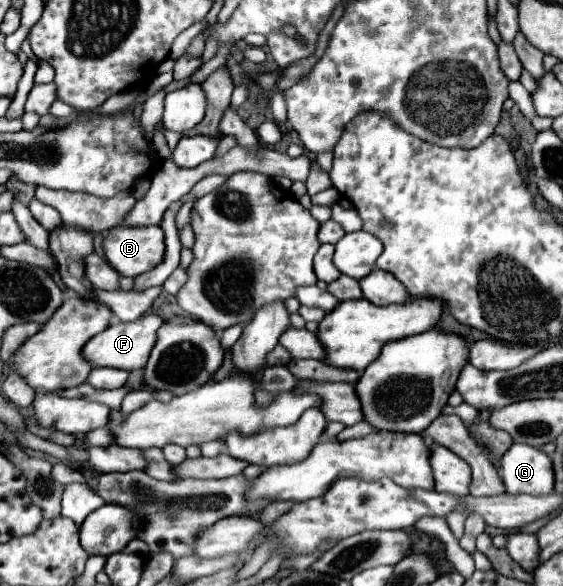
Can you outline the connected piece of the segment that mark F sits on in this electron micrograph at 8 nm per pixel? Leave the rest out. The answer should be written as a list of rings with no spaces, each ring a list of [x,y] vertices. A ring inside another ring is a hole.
[[[144,314],[142,318],[134,322],[118,322],[108,326],[102,334],[96,334],[86,346],[84,354],[88,362],[94,366],[108,366],[108,368],[120,368],[120,370],[140,370],[146,366],[148,356],[156,342],[156,332],[164,324],[164,320],[156,314]]]

